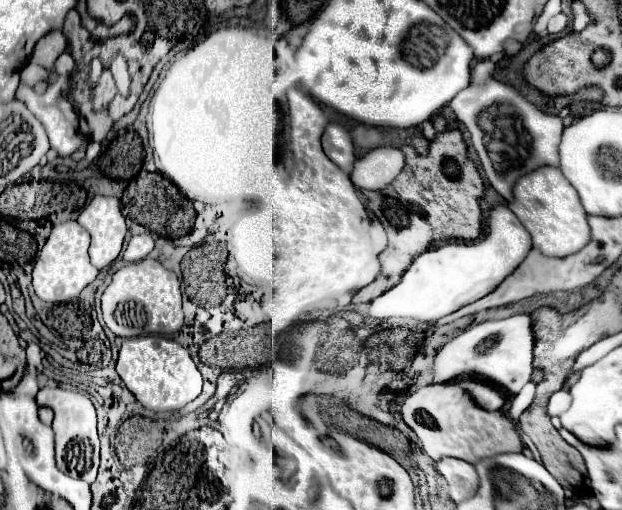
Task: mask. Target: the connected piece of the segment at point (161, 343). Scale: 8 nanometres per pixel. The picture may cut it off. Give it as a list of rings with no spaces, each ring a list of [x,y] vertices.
[[[141,335],[125,339],[117,359],[117,373],[137,401],[151,411],[177,411],[201,393],[201,373],[189,351],[173,339],[161,335]]]

